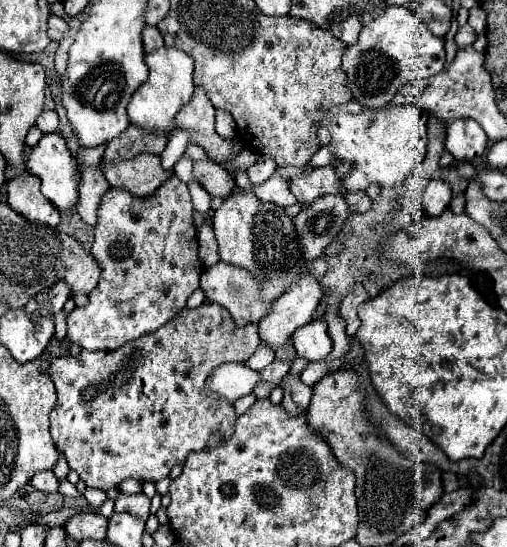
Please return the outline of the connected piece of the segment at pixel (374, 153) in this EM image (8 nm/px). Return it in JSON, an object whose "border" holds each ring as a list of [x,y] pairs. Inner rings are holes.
{"border":[[[417,105],[385,107],[373,113],[339,113],[329,125],[329,147],[333,153],[331,167],[339,173],[341,181],[349,173],[353,185],[341,185],[343,193],[365,191],[371,183],[393,187],[401,183],[427,153],[427,115]]]}

